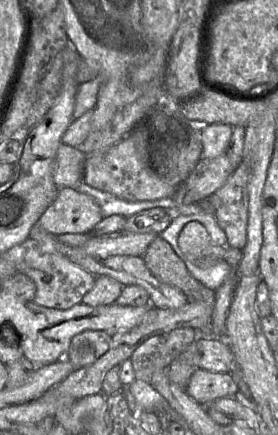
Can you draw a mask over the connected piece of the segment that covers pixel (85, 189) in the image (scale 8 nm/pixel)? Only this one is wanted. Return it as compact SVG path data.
M84 181L78 185L77 189L95 199L100 207L103 218L111 215L122 215L128 218L146 209L156 207L172 209L176 206L176 200L174 197L153 201L124 201L110 193L93 188L87 185Z

